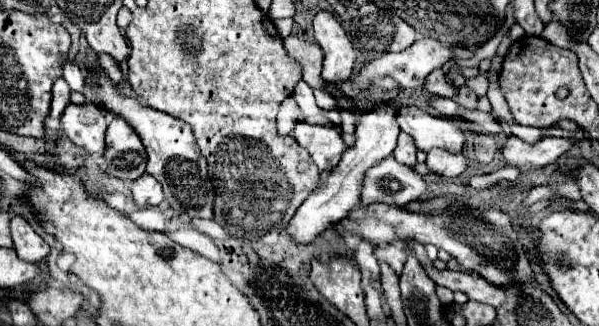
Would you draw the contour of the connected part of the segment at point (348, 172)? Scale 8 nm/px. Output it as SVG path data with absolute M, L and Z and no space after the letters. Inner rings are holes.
M385 103L385 105L381 105L369 113L355 111L355 117L357 117L357 129L355 129L357 141L355 141L355 145L345 151L341 163L333 171L321 173L315 191L301 203L295 217L289 221L287 231L295 243L309 245L323 231L327 231L329 227L333 227L335 223L345 219L345 215L359 205L357 199L359 199L361 175L365 173L365 167L373 167L373 163L379 163L381 159L385 159L385 155L391 155L395 145L397 145L399 127L397 127L397 115L393 115L393 105Z

